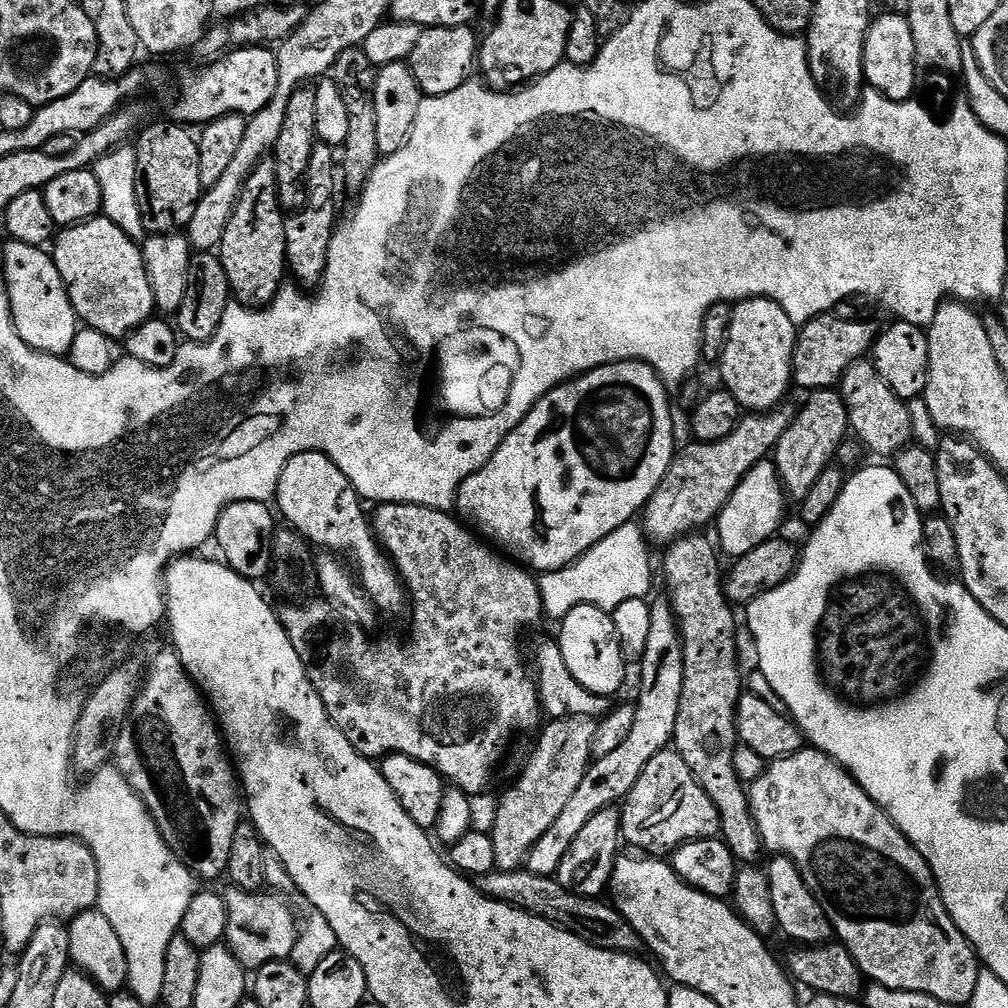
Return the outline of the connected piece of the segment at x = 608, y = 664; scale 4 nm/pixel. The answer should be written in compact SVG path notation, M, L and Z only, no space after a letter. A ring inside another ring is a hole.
M583 604L570 610L570 614L564 616L559 628L558 643L562 658L566 658L566 666L570 666L570 674L574 674L574 678L578 678L578 682L582 682L586 690L615 697L616 691L624 684L626 661L611 615L595 608L593 604Z

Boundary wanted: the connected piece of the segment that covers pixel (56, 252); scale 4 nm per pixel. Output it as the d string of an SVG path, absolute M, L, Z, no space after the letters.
M93 218L84 221L83 224L65 227L55 237L50 248L50 255L52 261L58 266L58 274L62 274L62 282L66 286L77 317L87 327L97 328L109 338L123 338L142 322L153 319L156 303L153 300L153 290L149 284L148 275L145 272L141 245L133 237L126 235L121 228L114 226L114 222L106 218Z

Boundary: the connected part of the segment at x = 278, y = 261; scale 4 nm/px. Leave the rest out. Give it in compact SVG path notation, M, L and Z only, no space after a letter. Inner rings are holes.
M265 158L256 165L256 169L248 175L246 182L240 191L234 212L230 214L230 220L226 226L226 232L222 234L218 245L218 255L222 266L226 270L228 287L235 303L242 304L246 308L263 308L280 291L283 278L286 278L286 219L285 209L280 207L280 195L276 189L276 165L271 159Z

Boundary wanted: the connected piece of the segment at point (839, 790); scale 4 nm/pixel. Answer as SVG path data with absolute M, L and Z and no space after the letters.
M805 746L793 756L784 756L780 760L773 760L765 767L764 772L748 788L748 801L754 814L754 822L760 831L760 839L769 853L789 856L798 866L806 886L818 898L826 918L832 924L835 939L847 948L852 957L856 959L856 965L871 983L881 984L890 990L910 990L918 994L930 994L930 998L938 998L942 1002L950 1002L954 1006L971 1005L974 986L978 986L978 974L982 971L981 961L978 959L975 948L968 943L967 938L958 930L958 926L950 918L946 906L940 897L940 887L936 885L934 874L922 858L922 854L908 841L908 836L902 834L902 830L884 811L875 804L862 790L862 786L849 772L841 766L837 760L827 756L825 752L819 752L817 748Z

